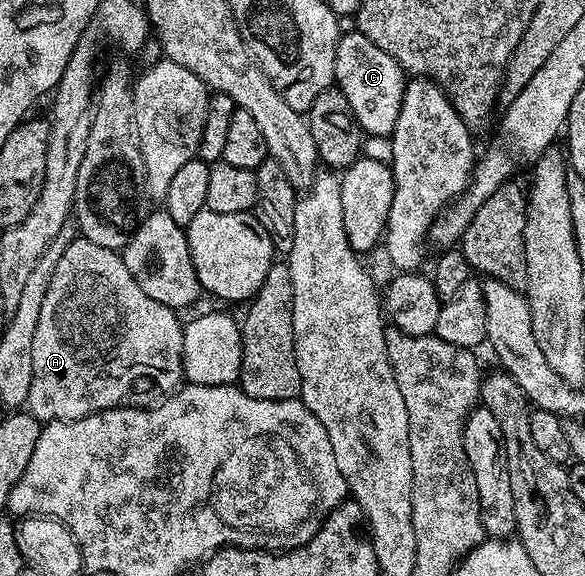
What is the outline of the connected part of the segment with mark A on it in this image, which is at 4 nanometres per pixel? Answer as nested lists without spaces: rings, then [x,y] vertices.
[[[81,237],[74,238],[64,249],[60,261],[56,265],[56,273],[52,273],[52,281],[48,285],[48,294],[44,297],[44,306],[40,309],[40,322],[36,325],[36,338],[32,340],[32,383],[28,390],[28,397],[25,406],[29,414],[38,418],[38,422],[45,425],[57,419],[79,419],[95,415],[97,411],[107,411],[109,407],[117,407],[125,404],[130,395],[130,386],[137,379],[142,379],[145,375],[150,375],[155,371],[158,374],[158,387],[162,393],[170,393],[183,386],[184,376],[182,374],[182,354],[184,353],[184,337],[182,329],[183,320],[178,320],[179,312],[173,307],[160,305],[160,301],[152,301],[140,285],[128,273],[128,265],[124,265],[121,254],[112,249],[104,249],[104,245],[95,245],[93,241],[88,241]]]

